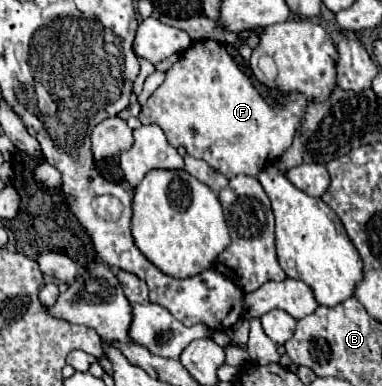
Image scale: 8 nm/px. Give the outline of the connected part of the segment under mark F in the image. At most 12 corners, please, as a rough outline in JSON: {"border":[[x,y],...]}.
{"border":[[191,44],[141,106],[225,178],[291,146],[307,102],[269,104],[225,46]]}

